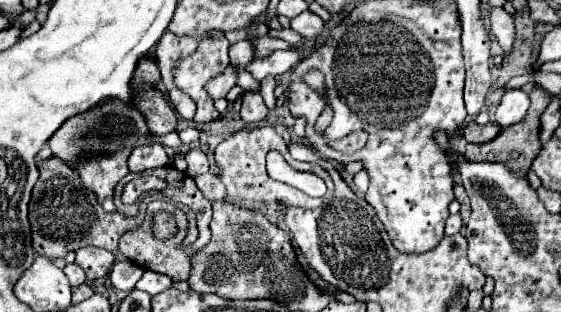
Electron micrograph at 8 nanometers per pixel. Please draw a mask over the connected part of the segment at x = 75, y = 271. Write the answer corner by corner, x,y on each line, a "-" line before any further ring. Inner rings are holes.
68,264
64,268
64,274
70,280
70,286
80,286
80,284
86,282
86,276
84,276
84,272
82,272
82,268
78,264

